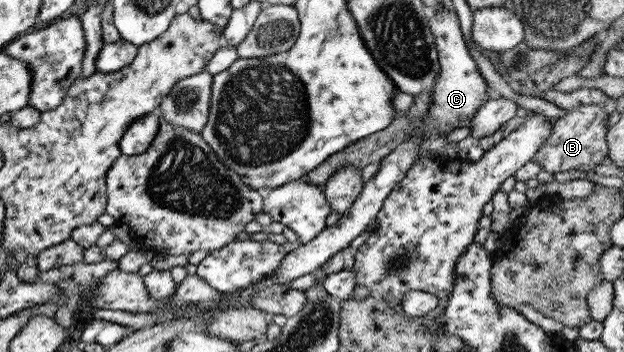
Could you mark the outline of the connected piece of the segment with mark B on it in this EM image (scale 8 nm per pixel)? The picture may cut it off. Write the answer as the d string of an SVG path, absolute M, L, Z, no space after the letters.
M593 104L575 106L573 109L562 109L563 115L555 118L549 138L543 142L543 146L535 151L530 162L537 163L545 172L563 173L569 170L591 172L608 155L606 144L605 121L607 112L603 107Z

